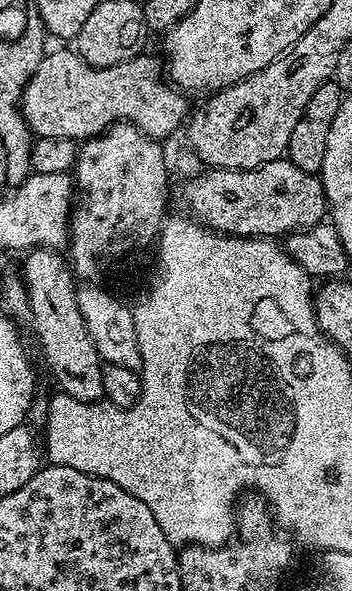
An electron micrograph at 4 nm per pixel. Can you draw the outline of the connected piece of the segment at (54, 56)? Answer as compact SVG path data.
M59 46L56 52L48 51L37 66L33 78L29 78L23 91L21 107L32 133L36 137L69 138L76 142L82 142L93 136L102 136L112 124L122 122L137 126L147 136L164 138L163 136L169 135L179 123L182 125L188 119L188 97L165 79L165 68L160 57L147 55L133 56L117 66L94 68L89 66L89 62L85 62L80 58L79 53L70 47Z

